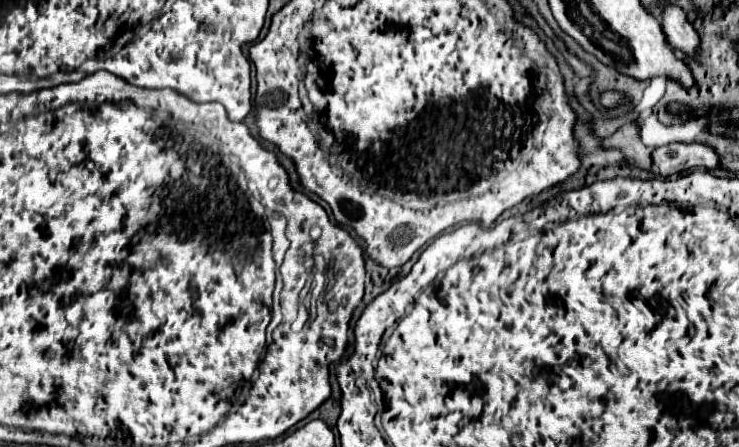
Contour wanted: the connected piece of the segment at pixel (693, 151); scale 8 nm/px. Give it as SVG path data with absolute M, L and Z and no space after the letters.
M669 143L663 147L657 147L651 153L651 161L655 171L661 177L671 177L671 175L681 175L693 169L715 169L719 167L717 155L711 147L707 145L699 145L699 143L691 143L691 145L683 145L683 143Z

